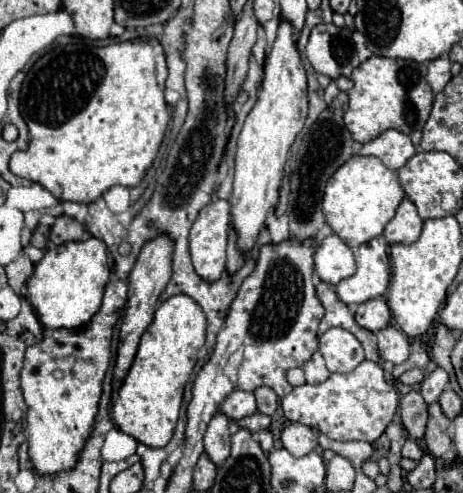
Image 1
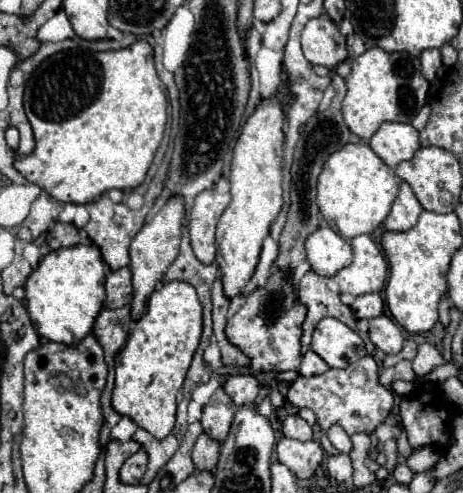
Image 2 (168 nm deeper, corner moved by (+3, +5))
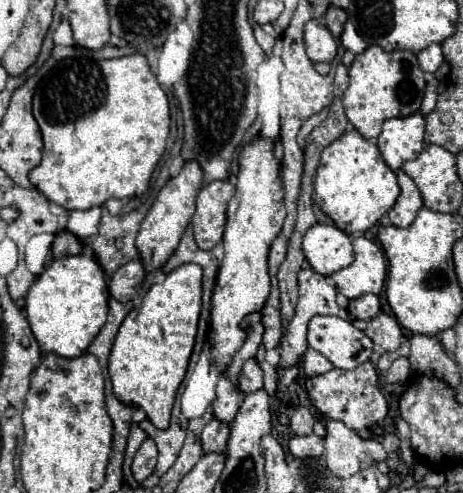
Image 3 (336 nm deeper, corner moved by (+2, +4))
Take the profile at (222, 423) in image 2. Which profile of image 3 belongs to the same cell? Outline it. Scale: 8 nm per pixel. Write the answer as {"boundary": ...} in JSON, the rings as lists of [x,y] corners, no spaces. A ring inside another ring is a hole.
{"boundary":[[[222,377],[216,385],[216,399],[212,401],[214,417],[220,419],[224,425],[228,425],[236,417],[236,413],[240,409],[240,401],[242,401],[242,397],[236,391],[236,387],[226,377]]]}

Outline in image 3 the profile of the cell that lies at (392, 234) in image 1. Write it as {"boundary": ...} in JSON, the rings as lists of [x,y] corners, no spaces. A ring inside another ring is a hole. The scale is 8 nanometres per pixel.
{"boundary":[[[400,173],[398,175],[398,183],[400,183],[402,191],[400,191],[394,207],[390,209],[388,219],[396,227],[410,227],[414,217],[416,217],[416,213],[422,209],[424,203],[422,203],[418,187],[414,185],[414,181],[408,175]]]}

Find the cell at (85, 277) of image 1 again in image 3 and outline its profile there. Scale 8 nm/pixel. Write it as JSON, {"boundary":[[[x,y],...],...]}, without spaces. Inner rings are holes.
{"boundary":[[[82,253],[70,255],[70,257],[60,257],[52,259],[46,269],[36,277],[32,287],[26,293],[26,317],[30,321],[30,327],[44,351],[54,351],[62,357],[76,357],[82,355],[94,335],[102,329],[108,317],[108,289],[106,289],[106,277],[100,267],[100,263],[92,257],[86,257]]]}

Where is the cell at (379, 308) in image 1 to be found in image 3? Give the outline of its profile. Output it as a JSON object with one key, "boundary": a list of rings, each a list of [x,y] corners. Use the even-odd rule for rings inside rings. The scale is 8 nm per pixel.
{"boundary":[[[372,293],[362,295],[362,297],[354,299],[354,301],[350,301],[348,311],[356,319],[366,319],[368,321],[368,319],[372,319],[372,317],[376,317],[380,313],[380,299],[378,299],[378,295],[372,295]]]}

